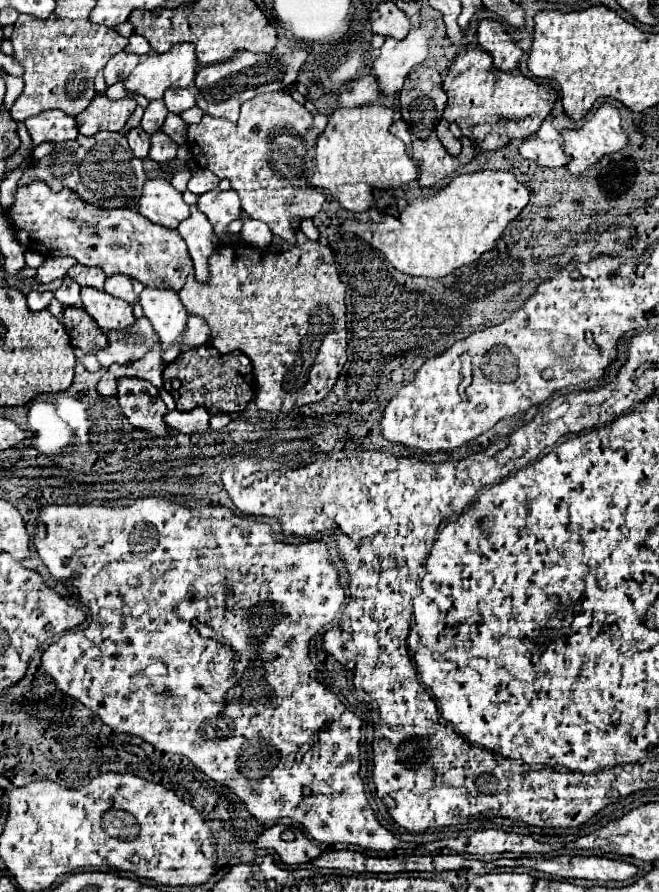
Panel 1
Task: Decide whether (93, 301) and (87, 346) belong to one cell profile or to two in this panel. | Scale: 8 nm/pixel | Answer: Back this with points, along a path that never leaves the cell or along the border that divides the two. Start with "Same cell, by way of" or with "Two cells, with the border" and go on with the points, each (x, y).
Two cells, with the border (82, 308), (106, 332)

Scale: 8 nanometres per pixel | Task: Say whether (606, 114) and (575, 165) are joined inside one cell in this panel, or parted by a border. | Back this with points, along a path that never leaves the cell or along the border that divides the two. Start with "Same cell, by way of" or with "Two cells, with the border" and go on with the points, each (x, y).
Same cell, by way of (582, 142), (580, 161)

